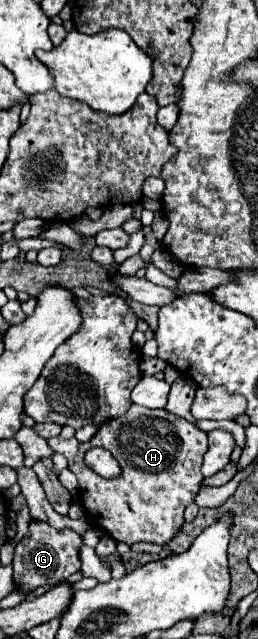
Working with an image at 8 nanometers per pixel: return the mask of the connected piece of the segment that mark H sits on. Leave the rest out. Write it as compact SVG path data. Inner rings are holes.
M132 405L120 419L112 419L112 423L104 423L104 427L100 427L98 433L92 437L92 441L88 441L88 443L80 443L74 437L68 441L62 437L52 437L48 443L56 453L66 455L68 467L76 473L82 505L90 513L90 515L86 515L90 525L94 525L94 527L98 525L100 529L110 533L116 541L122 541L128 545L134 545L140 541L166 545L166 543L170 543L170 539L174 539L178 535L178 531L184 525L184 509L188 507L188 503L194 501L194 497L200 491L200 485L204 479L200 475L200 463L208 449L206 433L200 431L194 423L188 423L186 419L182 419L166 409L146 409L140 405ZM92 447L104 447L114 455L114 459L122 467L122 475L118 479L108 481L86 467L84 453Z

